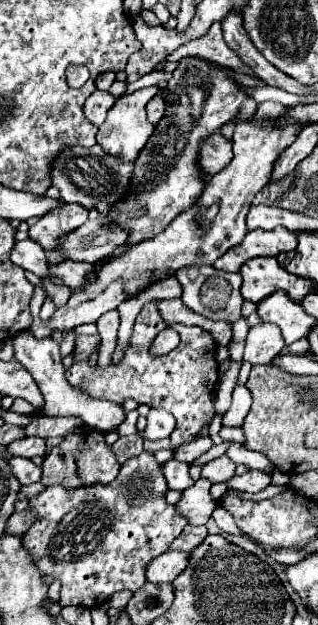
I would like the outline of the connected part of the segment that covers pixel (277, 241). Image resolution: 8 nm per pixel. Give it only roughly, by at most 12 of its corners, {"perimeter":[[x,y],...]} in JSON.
{"perimeter":[[288,228],[252,230],[214,268],[238,272],[254,256],[290,252],[298,238]]}

